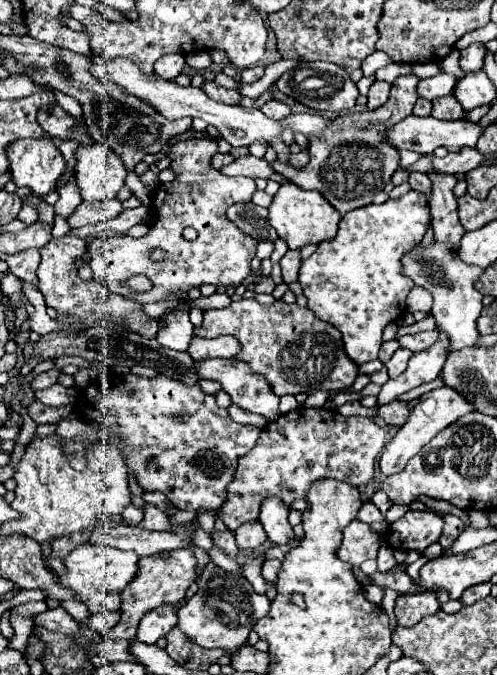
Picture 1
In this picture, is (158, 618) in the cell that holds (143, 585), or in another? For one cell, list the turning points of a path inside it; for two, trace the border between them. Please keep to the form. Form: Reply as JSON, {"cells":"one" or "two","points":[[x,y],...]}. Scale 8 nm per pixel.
{"cells":"two","points":[[136,640],[139,623],[149,611],[168,604],[174,604]]}

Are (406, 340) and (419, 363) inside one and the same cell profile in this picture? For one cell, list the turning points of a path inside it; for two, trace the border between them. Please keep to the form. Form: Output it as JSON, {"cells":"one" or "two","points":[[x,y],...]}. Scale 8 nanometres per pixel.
{"cells":"two","points":[[413,353],[423,351],[423,349],[428,349],[431,345],[433,345],[433,343],[435,343],[435,341],[438,341],[439,330]]}

